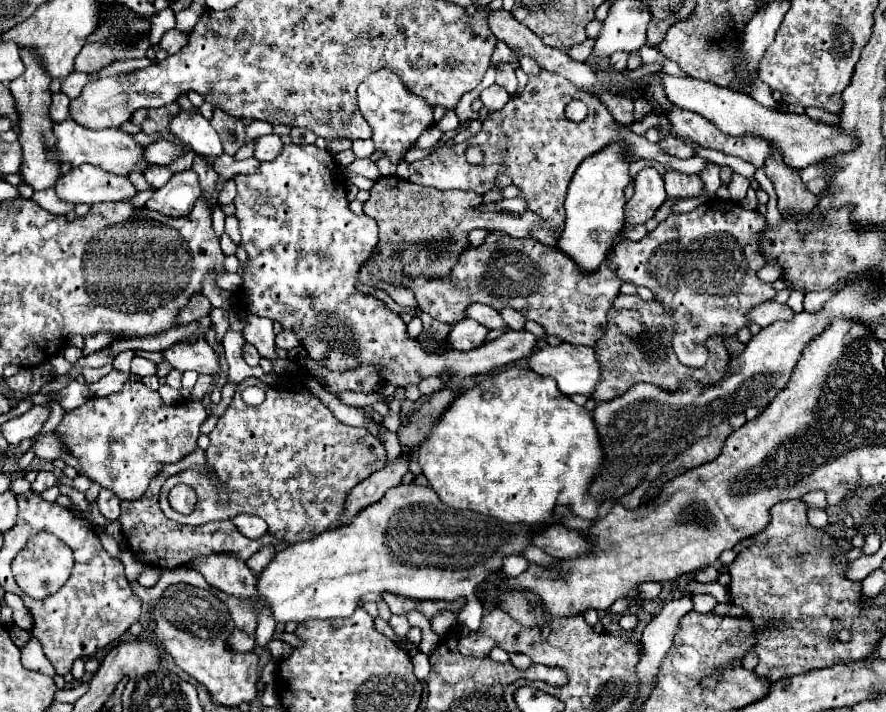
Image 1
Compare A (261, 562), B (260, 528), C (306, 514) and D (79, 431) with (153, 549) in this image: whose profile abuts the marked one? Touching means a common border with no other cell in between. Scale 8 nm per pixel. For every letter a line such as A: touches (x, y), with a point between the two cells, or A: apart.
A: touches (259, 551)
B: touches (244, 534)
C: touches (174, 520)
D: touches (157, 473)

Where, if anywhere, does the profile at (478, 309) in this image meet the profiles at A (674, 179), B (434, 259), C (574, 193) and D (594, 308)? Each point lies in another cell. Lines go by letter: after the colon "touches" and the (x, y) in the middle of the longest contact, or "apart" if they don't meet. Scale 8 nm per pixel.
A: apart
B: apart
C: apart
D: touches (482, 303)

